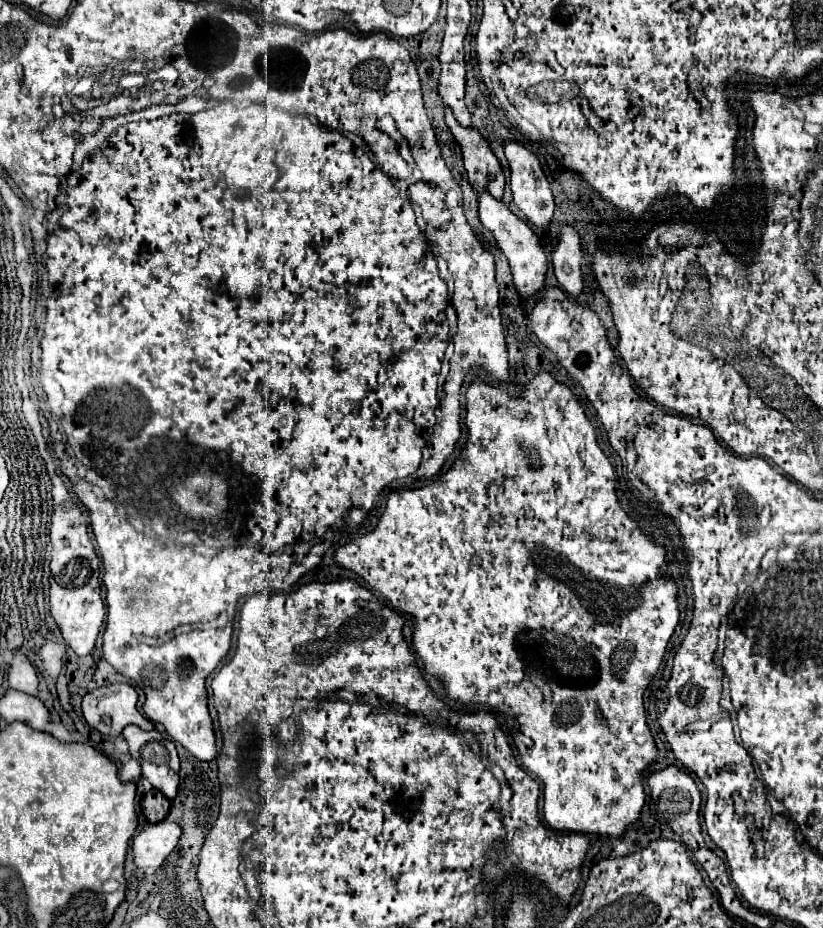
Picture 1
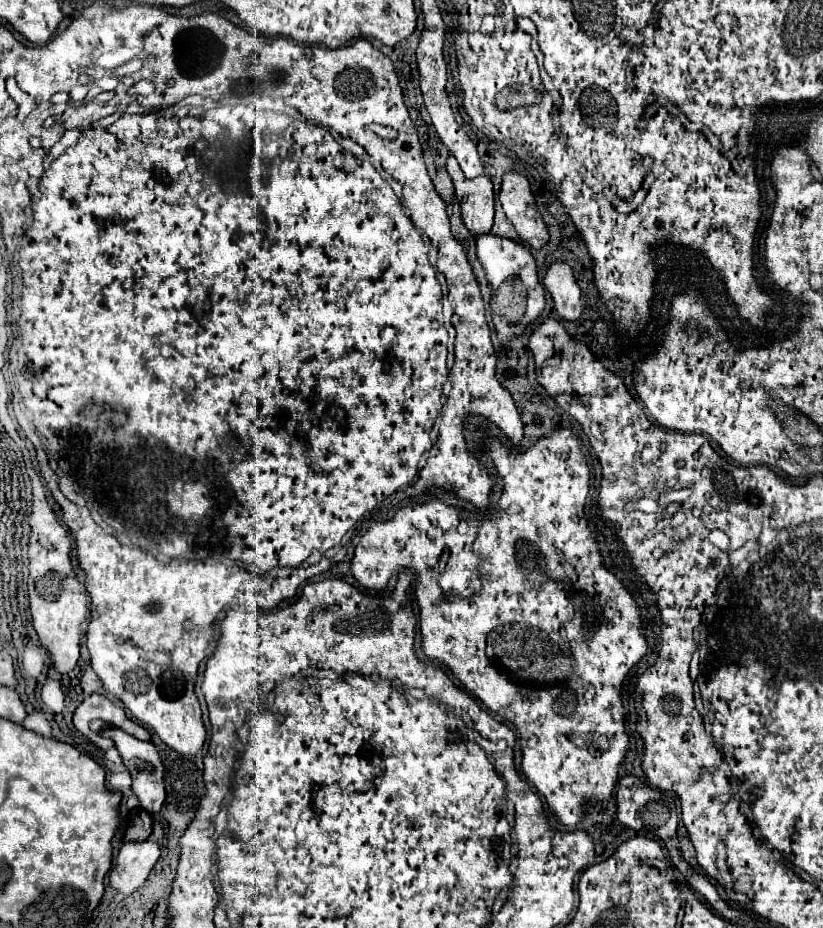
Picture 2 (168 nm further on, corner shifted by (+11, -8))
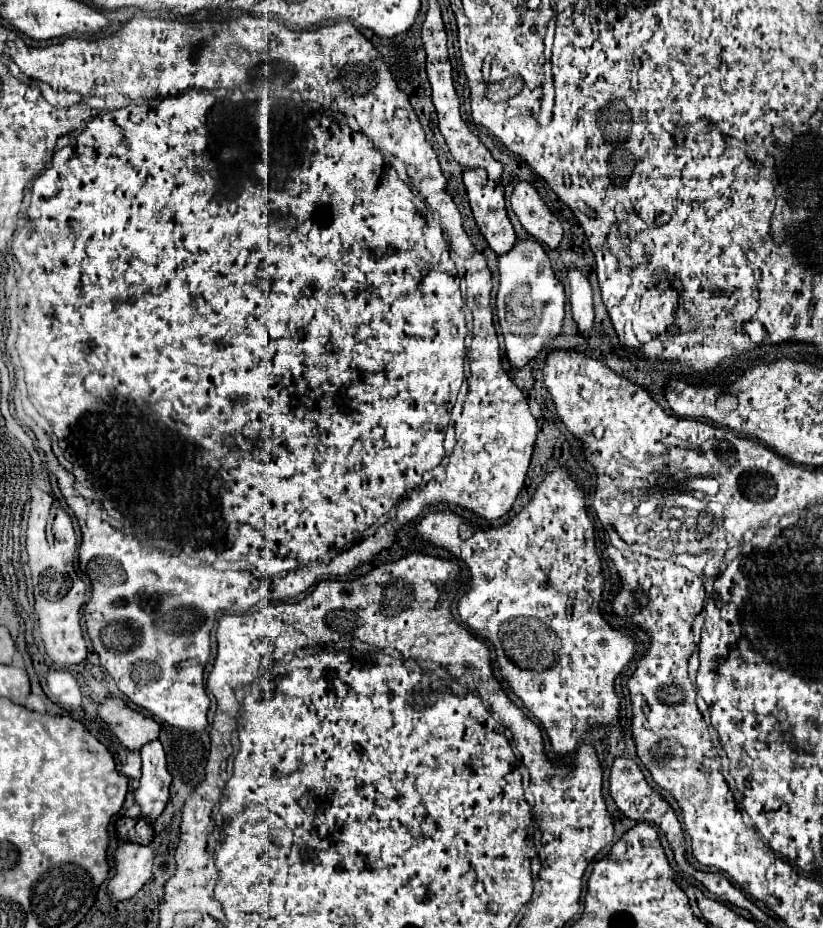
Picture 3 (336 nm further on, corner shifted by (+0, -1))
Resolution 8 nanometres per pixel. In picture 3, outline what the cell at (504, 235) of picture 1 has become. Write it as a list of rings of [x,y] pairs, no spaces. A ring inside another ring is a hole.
[[[518,240],[508,254],[498,256],[498,270],[500,270],[500,288],[496,294],[496,312],[504,336],[506,358],[512,368],[524,368],[526,364],[530,364],[534,358],[540,356],[540,352],[548,346],[550,340],[554,340],[562,332],[564,306],[566,306],[564,286],[560,286],[560,280],[554,276],[554,270],[550,266],[544,248],[534,240]]]

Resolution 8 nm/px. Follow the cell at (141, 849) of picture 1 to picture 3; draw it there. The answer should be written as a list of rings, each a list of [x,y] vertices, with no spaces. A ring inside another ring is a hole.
[[[132,842],[120,844],[114,854],[114,876],[108,880],[110,898],[128,900],[132,898],[152,874],[154,850],[150,846],[140,846]]]

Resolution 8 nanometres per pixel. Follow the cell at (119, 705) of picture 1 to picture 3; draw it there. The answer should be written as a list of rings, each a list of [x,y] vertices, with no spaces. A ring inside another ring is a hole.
[[[106,698],[98,714],[128,750],[140,750],[140,746],[156,740],[160,734],[160,724],[156,720],[130,708],[120,698]]]

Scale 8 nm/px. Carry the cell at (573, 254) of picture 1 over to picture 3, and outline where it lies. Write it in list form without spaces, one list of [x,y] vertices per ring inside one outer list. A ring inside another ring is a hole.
[[[578,270],[568,272],[568,282],[570,282],[570,306],[572,306],[574,322],[580,330],[580,334],[586,334],[594,326],[594,308],[592,308],[590,282]]]

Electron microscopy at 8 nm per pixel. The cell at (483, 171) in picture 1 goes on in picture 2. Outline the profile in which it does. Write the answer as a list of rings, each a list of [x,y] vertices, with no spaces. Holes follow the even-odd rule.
[[[449,155],[447,173],[455,185],[455,197],[461,205],[461,217],[473,235],[489,233],[493,225],[493,183],[487,175],[467,179],[457,165],[457,159]]]

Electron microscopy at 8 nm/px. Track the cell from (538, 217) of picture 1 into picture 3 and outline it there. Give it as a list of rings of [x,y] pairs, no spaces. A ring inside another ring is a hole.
[[[518,182],[512,192],[512,210],[518,216],[522,228],[534,236],[538,242],[546,244],[548,248],[558,248],[562,240],[562,224],[560,220],[548,210],[548,206],[538,196],[536,188],[528,182]]]

